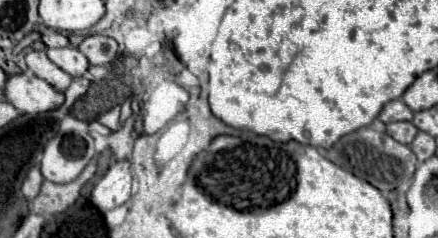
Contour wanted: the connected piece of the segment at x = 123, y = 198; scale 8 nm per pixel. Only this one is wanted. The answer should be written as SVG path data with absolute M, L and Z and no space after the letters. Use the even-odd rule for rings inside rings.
M114 163L108 173L94 185L90 201L96 209L114 209L130 199L130 185L132 177L128 171L128 163Z

